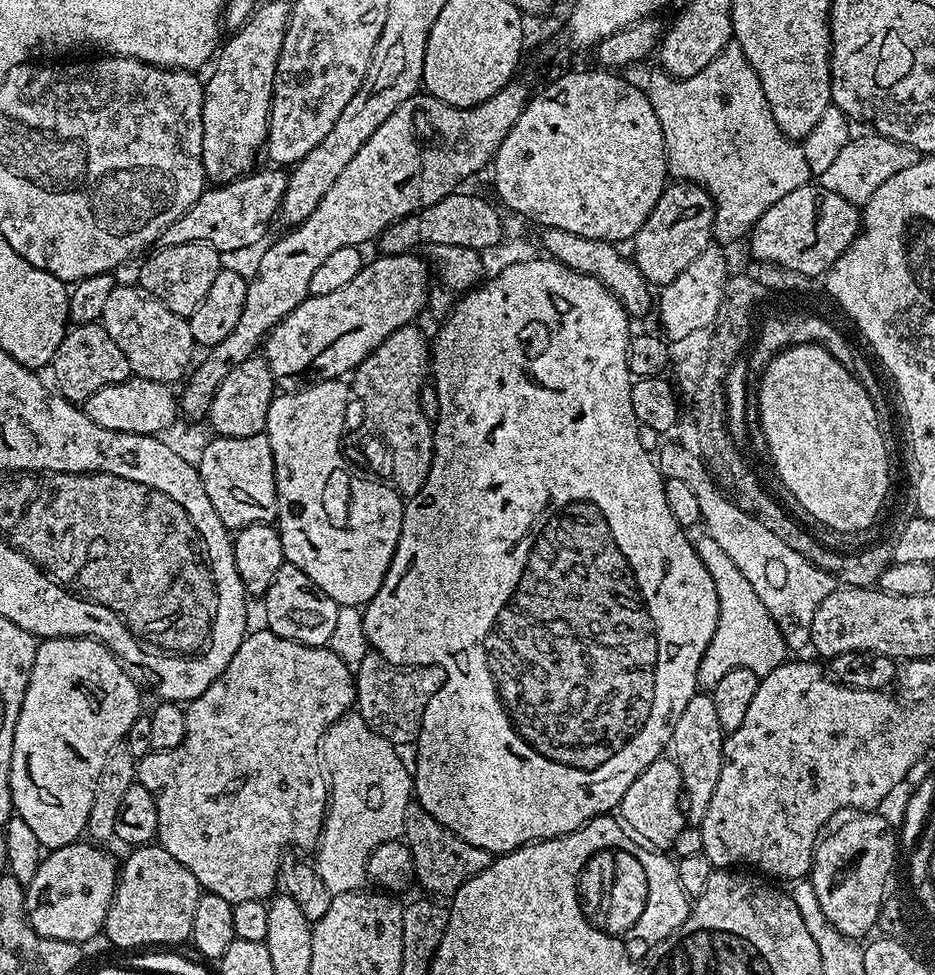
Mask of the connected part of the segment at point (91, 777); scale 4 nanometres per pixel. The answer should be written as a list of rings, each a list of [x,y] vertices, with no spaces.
[[[54,636],[37,643],[30,682],[14,730],[8,781],[15,815],[34,830],[41,849],[77,843],[80,834],[85,833],[102,762],[109,750],[127,737],[133,721],[141,715],[140,695],[141,689],[124,673],[123,664],[106,645],[79,636]]]

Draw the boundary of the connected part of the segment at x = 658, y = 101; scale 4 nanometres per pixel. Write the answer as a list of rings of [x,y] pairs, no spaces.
[[[729,42],[718,54],[718,58],[714,58],[714,62],[706,66],[706,70],[685,80],[678,80],[663,70],[656,70],[648,84],[646,83],[646,91],[650,106],[654,106],[654,114],[658,116],[658,126],[662,128],[664,135],[668,173],[677,181],[700,187],[711,197],[712,235],[718,244],[729,246],[728,244],[743,235],[745,237],[751,226],[774,202],[809,183],[812,175],[804,167],[803,147],[778,130],[770,114],[762,82],[750,66],[746,54],[742,54],[739,44]]]

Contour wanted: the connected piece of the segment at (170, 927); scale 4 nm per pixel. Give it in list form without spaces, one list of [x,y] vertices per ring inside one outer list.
[[[149,842],[136,846],[118,872],[116,894],[104,919],[103,935],[116,948],[140,950],[145,946],[178,946],[189,939],[194,922],[194,906],[202,889],[194,874],[166,849]]]

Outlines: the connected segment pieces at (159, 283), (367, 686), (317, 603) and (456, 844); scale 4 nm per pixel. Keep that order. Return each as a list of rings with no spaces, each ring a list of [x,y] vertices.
[[[169,244],[161,249],[141,266],[139,287],[174,314],[187,318],[202,298],[206,298],[214,278],[218,278],[222,267],[221,253],[208,244]]]
[[[369,650],[354,670],[355,707],[358,709],[358,715],[377,735],[392,741],[397,746],[411,745],[420,735],[420,719],[429,698],[438,687],[438,676],[436,680],[431,667],[408,668],[405,672],[400,668],[391,668],[390,665],[384,664],[380,656],[383,655]]]
[[[287,562],[276,571],[272,581],[268,583],[262,603],[264,603],[264,616],[268,619],[267,631],[287,640],[296,640],[299,644],[309,644],[315,648],[327,645],[330,634],[334,634],[334,625],[338,623],[338,610],[341,607],[322,590],[318,590],[318,586],[314,586],[314,582],[310,582],[310,578],[306,578],[306,574],[302,574],[302,570],[298,570],[298,566]]]
[[[419,806],[409,807],[407,811],[407,816],[404,819],[403,839],[406,841],[408,850],[412,855],[412,871],[415,883],[420,883],[429,892],[427,895],[432,898],[438,898],[434,896],[451,898],[470,877],[477,876],[482,870],[489,868],[494,859],[493,853],[476,846],[470,846],[468,842],[458,838],[450,830],[442,827],[437,820],[433,819],[428,812]]]

